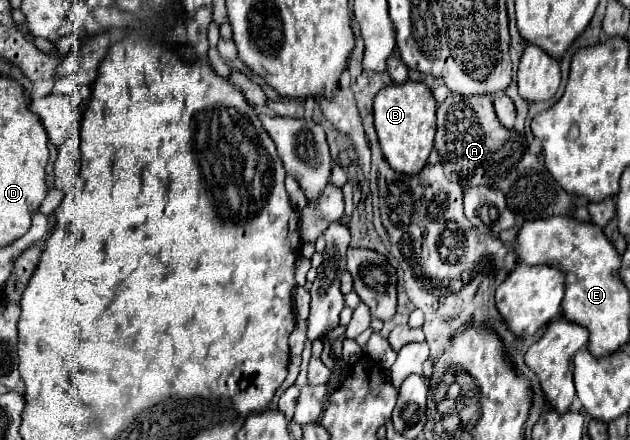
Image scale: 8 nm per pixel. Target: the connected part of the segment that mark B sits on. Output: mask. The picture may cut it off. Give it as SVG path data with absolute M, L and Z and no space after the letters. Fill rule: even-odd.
M407 80L403 84L391 84L377 92L375 100L375 130L379 136L381 152L397 172L419 174L427 164L427 158L433 150L435 138L435 112L437 102L431 90L423 82Z

